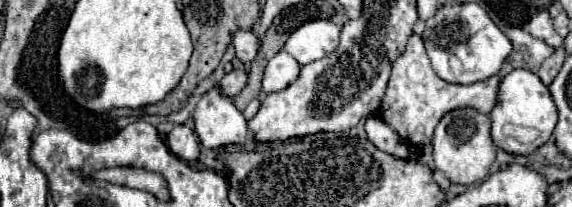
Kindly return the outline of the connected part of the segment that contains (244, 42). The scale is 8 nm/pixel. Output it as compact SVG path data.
M253 32L233 34L233 46L235 46L237 58L243 64L251 64L251 60L257 56L257 50L259 50L259 42L257 42L257 36Z

